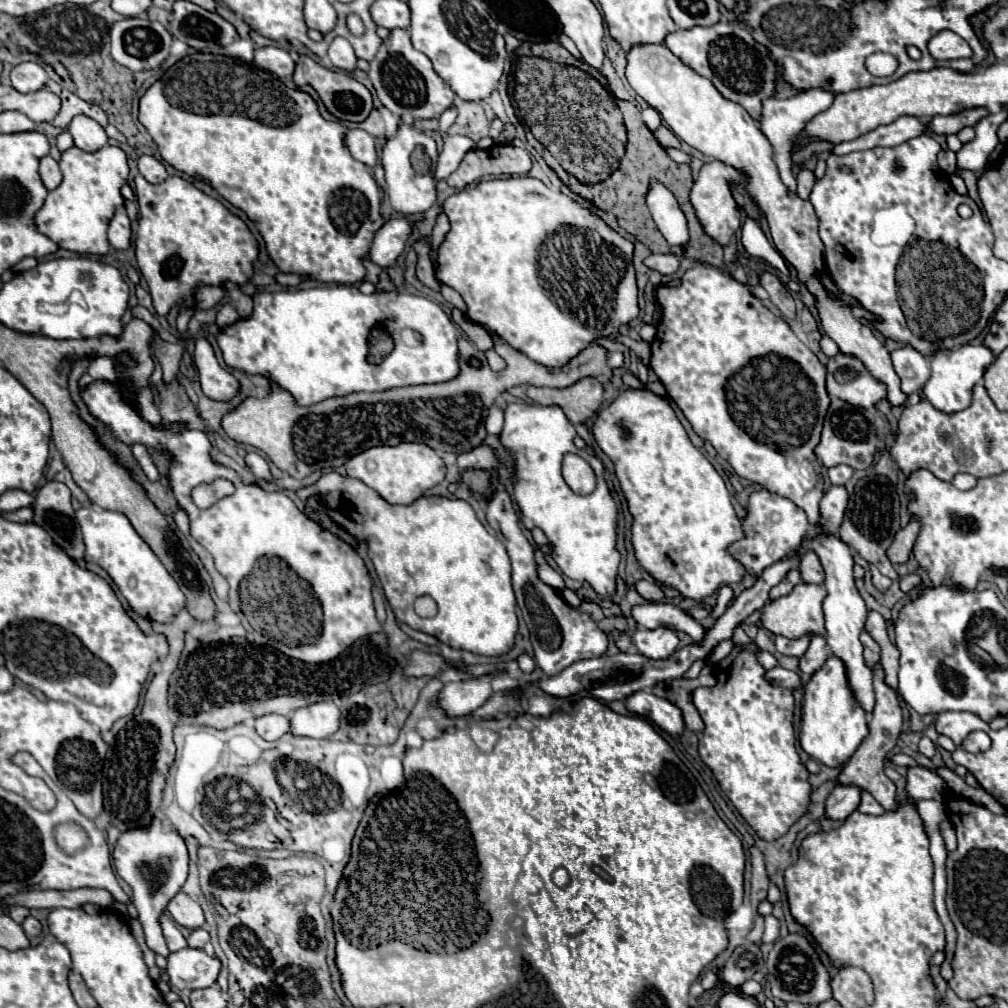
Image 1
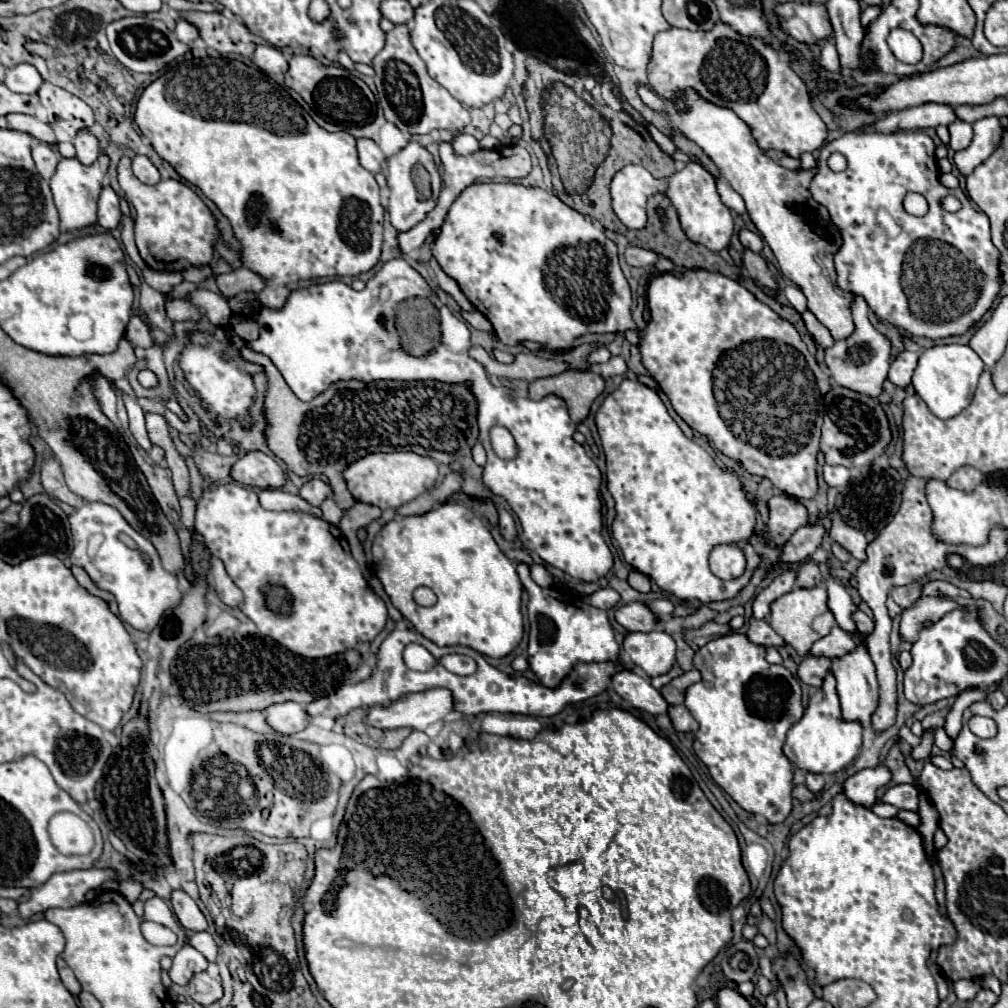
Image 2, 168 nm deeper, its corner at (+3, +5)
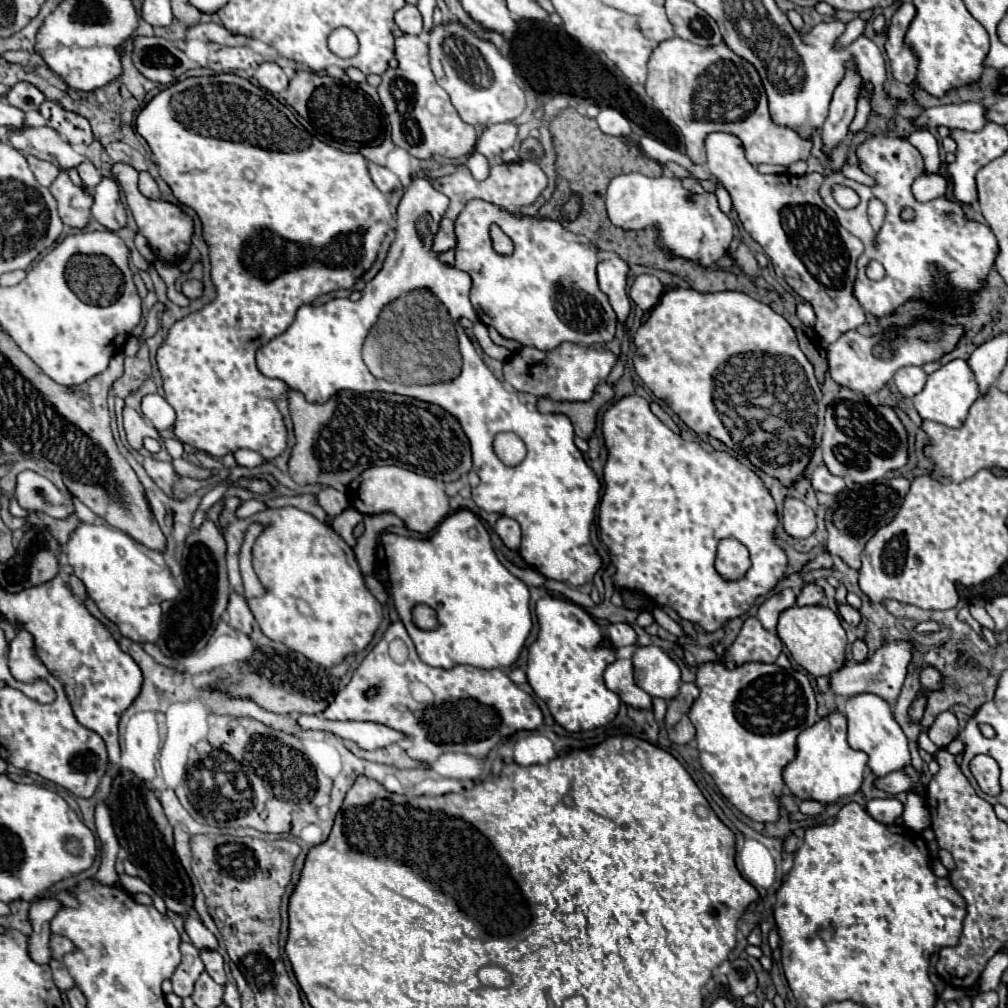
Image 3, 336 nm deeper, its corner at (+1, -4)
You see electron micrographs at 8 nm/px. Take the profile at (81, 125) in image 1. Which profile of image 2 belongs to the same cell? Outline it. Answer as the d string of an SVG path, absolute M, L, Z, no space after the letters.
M80 130L76 140L74 140L74 146L76 146L76 158L84 164L84 166L90 166L96 162L96 158L100 156L100 146L98 146L98 140L96 136L92 136L88 130Z

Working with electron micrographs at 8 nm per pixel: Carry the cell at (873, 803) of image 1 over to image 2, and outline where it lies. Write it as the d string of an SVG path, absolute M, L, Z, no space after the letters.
M876 802L876 804L872 806L872 812L874 812L874 814L878 814L878 816L882 816L882 818L896 818L898 808L896 808L896 806L890 806L890 804Z

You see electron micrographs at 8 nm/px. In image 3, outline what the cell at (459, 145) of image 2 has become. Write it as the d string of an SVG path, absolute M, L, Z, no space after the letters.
M472 151L472 153L470 153L466 165L468 165L468 169L472 171L474 179L486 179L486 175L488 175L488 171L490 171L488 159L486 159L482 153L478 153L478 151Z

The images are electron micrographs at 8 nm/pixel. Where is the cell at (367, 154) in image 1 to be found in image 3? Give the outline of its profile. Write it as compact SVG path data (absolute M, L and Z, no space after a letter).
M368 163L368 171L370 171L370 177L372 177L374 185L376 185L382 193L390 193L390 191L394 191L396 187L400 187L398 177L396 177L390 169L386 169L386 167L382 167L382 165L376 165L376 163Z

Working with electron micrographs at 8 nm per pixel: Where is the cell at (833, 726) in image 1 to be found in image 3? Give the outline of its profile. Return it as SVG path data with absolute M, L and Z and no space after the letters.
M834 711L798 735L796 757L784 769L784 783L798 799L834 803L860 789L866 763L868 755L846 743L846 717L840 711Z

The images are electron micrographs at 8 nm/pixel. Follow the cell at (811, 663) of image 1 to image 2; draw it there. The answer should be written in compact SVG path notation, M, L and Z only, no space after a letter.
M834 626L828 636L820 638L820 640L812 646L810 654L828 656L828 658L834 658L834 656L836 656L836 658L838 658L838 656L844 656L844 654L852 652L854 648L856 648L856 640L854 640L848 632L840 630L840 626Z

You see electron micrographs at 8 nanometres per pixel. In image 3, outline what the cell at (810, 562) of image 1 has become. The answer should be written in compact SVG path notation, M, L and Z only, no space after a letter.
M806 583L798 595L798 605L820 605L824 603L824 591L816 583Z

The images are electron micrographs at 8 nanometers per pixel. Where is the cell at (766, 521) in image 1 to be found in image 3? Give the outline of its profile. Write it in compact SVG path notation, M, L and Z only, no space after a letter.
M786 499L784 513L782 513L782 525L790 537L806 539L816 529L816 517L814 517L814 511L802 501Z

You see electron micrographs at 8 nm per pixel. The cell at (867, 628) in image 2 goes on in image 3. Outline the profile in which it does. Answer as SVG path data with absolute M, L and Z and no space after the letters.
M838 605L838 609L842 609L840 615L842 615L842 619L844 619L846 623L850 623L852 627L858 627L858 625L860 625L862 617L860 617L860 613L858 613L854 607L850 607L850 605Z

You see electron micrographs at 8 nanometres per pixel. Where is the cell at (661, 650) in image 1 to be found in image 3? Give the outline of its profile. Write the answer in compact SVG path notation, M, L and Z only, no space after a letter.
M636 647L634 681L652 697L672 699L680 687L680 669L660 647Z

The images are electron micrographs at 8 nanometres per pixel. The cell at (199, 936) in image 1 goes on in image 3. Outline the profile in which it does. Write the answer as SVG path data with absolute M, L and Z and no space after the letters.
M200 951L200 957L206 965L206 973L220 985L226 983L226 973L224 973L224 961L222 961L222 955L218 951Z

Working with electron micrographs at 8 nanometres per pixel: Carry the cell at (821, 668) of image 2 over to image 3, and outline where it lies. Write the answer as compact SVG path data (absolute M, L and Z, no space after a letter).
M898 639L898 641L886 643L880 649L876 649L866 661L852 663L852 665L846 663L838 671L834 671L830 675L830 689L838 697L852 697L862 691L874 691L894 707L898 701L898 695L900 695L900 689L904 685L906 667L908 667L912 655L914 655L914 641L910 641L910 639Z

